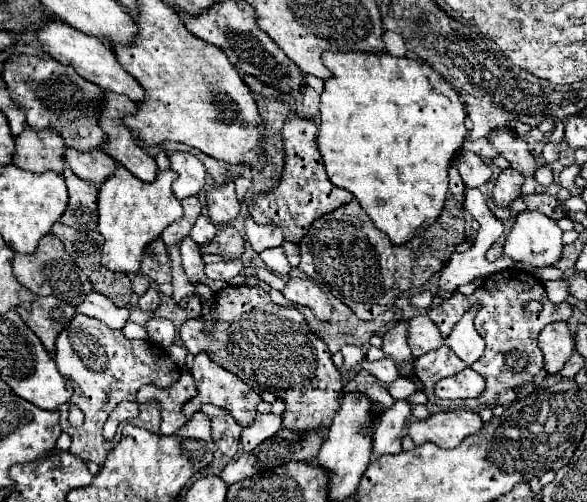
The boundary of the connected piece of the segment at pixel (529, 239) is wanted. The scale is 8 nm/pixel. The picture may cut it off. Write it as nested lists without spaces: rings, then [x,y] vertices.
[[[525,210],[519,212],[515,216],[515,224],[511,228],[511,232],[505,238],[505,246],[503,246],[503,254],[509,256],[513,262],[523,262],[523,270],[531,272],[531,268],[535,266],[551,266],[559,260],[561,250],[563,250],[563,230],[557,226],[557,222],[541,212],[533,212],[533,210]]]

